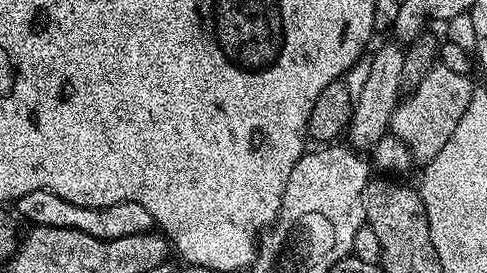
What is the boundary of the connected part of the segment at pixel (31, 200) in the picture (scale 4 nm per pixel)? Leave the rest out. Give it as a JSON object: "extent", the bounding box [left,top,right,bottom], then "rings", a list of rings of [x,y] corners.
{"extent":[17,190,156,240],"rings":[[[33,190],[19,199],[17,208],[20,212],[18,212],[18,215],[24,221],[27,219],[28,225],[38,226],[44,224],[45,226],[57,226],[58,228],[72,228],[73,230],[81,230],[85,234],[93,234],[93,238],[101,238],[102,240],[129,238],[133,234],[150,232],[156,227],[155,219],[149,214],[149,210],[145,210],[145,206],[137,206],[137,202],[117,202],[117,206],[105,206],[104,208],[73,206],[73,202],[65,202],[65,198],[57,198],[57,194],[53,194],[49,190]]]}

